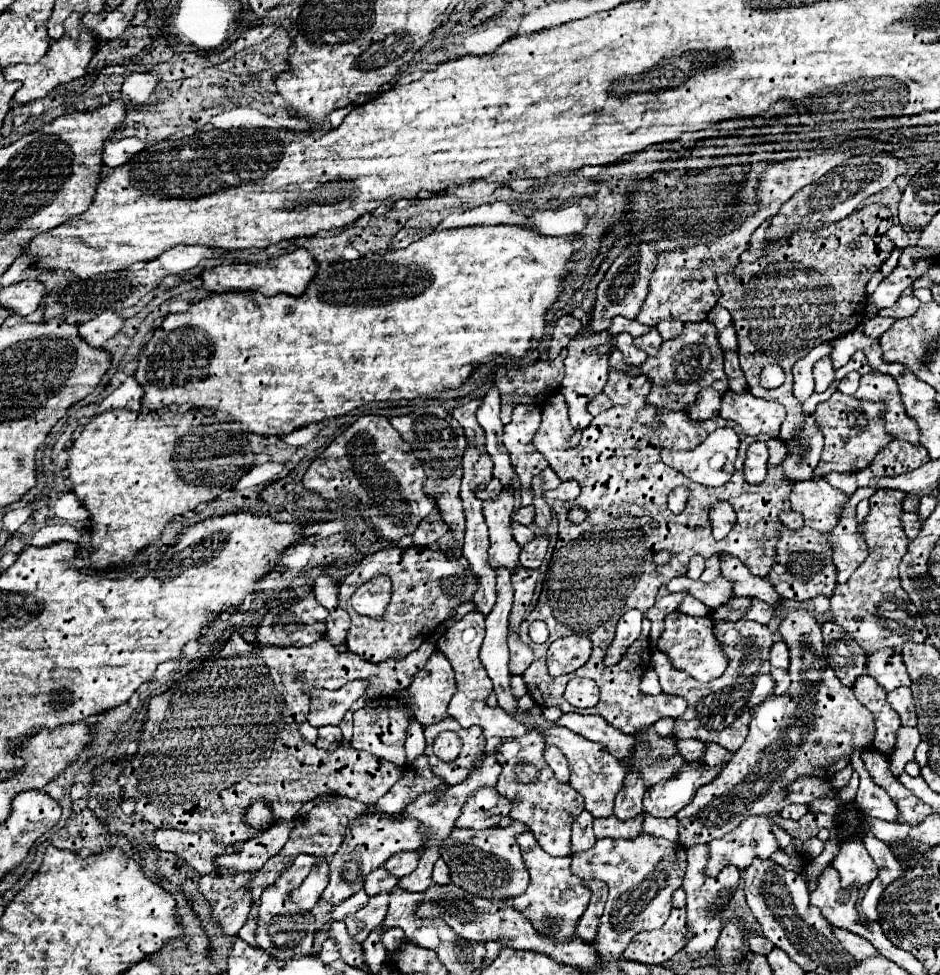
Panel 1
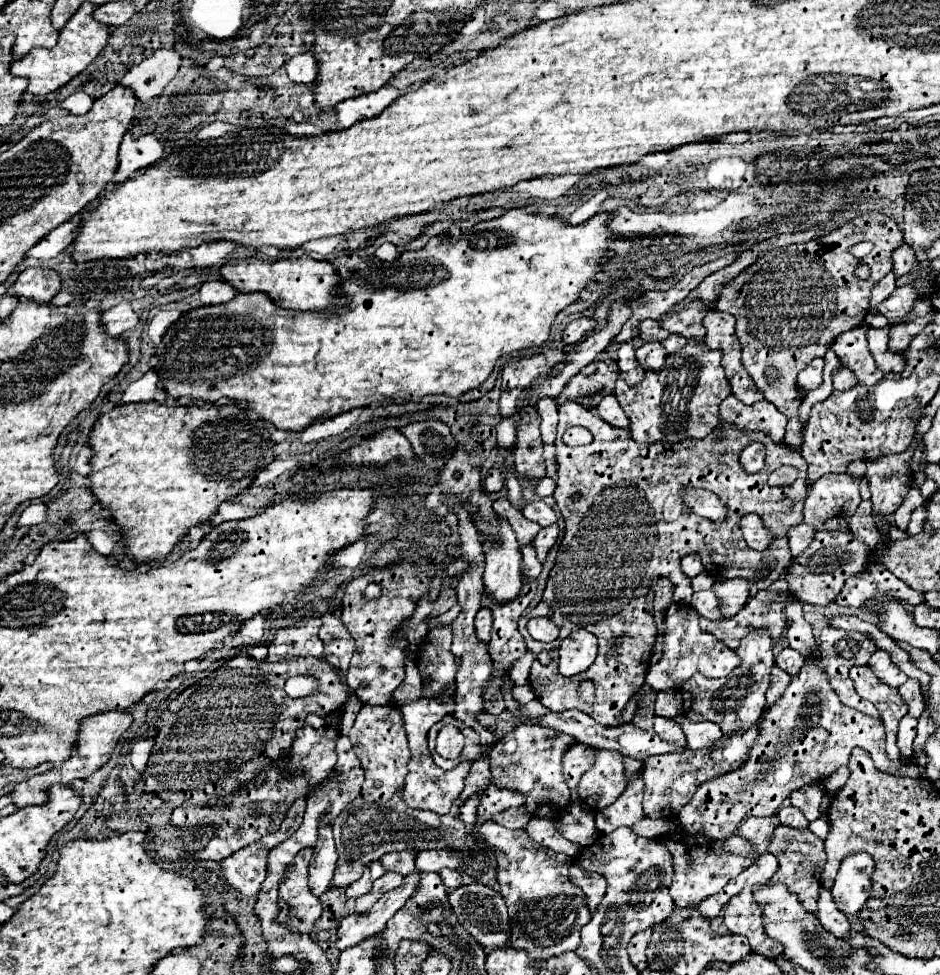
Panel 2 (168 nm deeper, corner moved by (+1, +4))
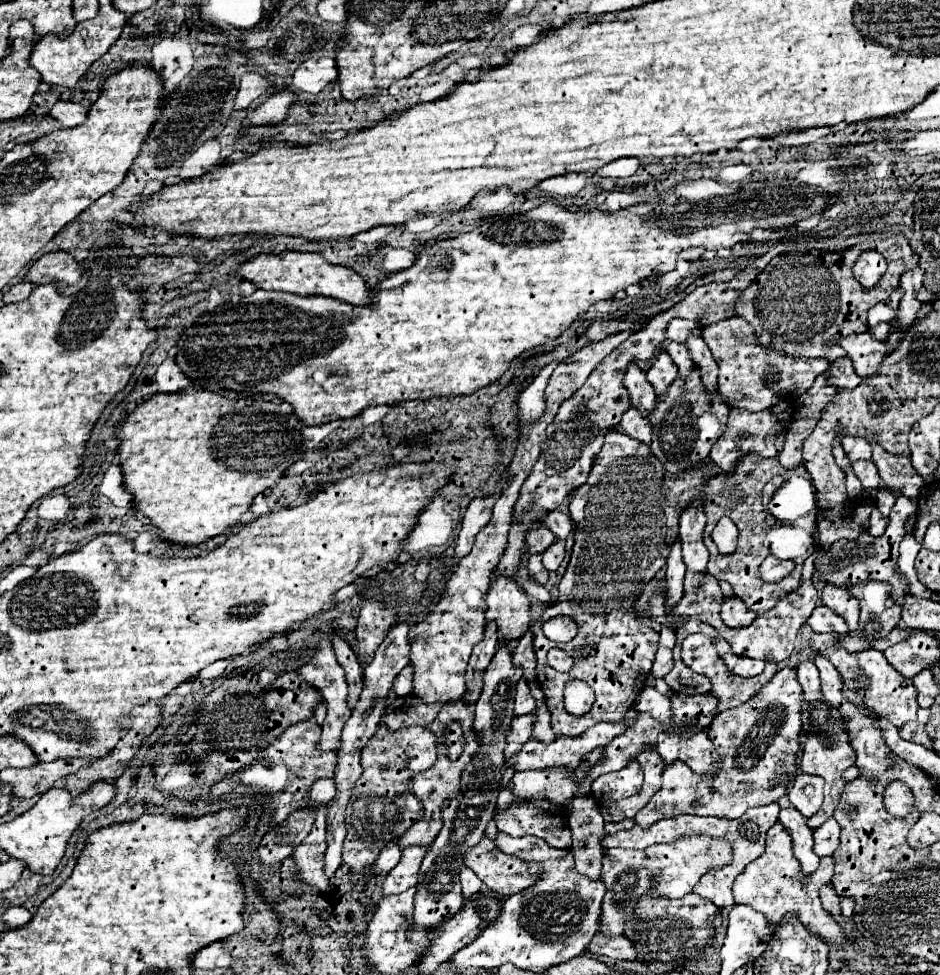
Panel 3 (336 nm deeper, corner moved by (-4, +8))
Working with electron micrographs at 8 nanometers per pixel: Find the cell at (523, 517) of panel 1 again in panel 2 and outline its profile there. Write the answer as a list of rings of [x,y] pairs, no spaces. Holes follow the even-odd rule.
[[[533,501],[533,503],[525,505],[521,513],[523,513],[523,517],[527,517],[529,521],[539,523],[541,527],[547,527],[547,525],[551,525],[551,523],[557,521],[555,511],[547,503],[543,503],[543,501]]]

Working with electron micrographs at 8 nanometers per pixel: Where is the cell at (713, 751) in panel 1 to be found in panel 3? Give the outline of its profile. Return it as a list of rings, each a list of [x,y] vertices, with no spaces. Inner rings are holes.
[[[644,689],[636,701],[636,709],[638,711],[646,711],[650,713],[654,719],[662,721],[662,723],[668,723],[670,715],[672,715],[672,709],[670,709],[670,699],[666,695],[660,695],[656,689]]]

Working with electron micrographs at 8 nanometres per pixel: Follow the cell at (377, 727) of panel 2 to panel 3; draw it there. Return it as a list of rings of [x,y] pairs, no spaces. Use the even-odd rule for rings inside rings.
[[[378,727],[376,735],[362,749],[364,773],[354,789],[346,807],[346,841],[342,859],[348,871],[364,871],[374,865],[378,853],[396,839],[402,837],[410,825],[422,817],[422,809],[412,809],[412,777],[426,771],[436,763],[436,735],[426,727],[404,727],[400,731],[388,731]],[[406,803],[406,807],[404,807]]]

